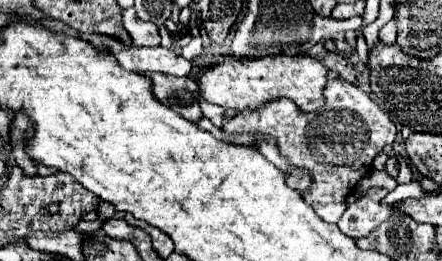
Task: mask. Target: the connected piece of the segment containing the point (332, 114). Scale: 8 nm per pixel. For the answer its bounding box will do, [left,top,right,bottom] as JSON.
[224,79,396,205]

